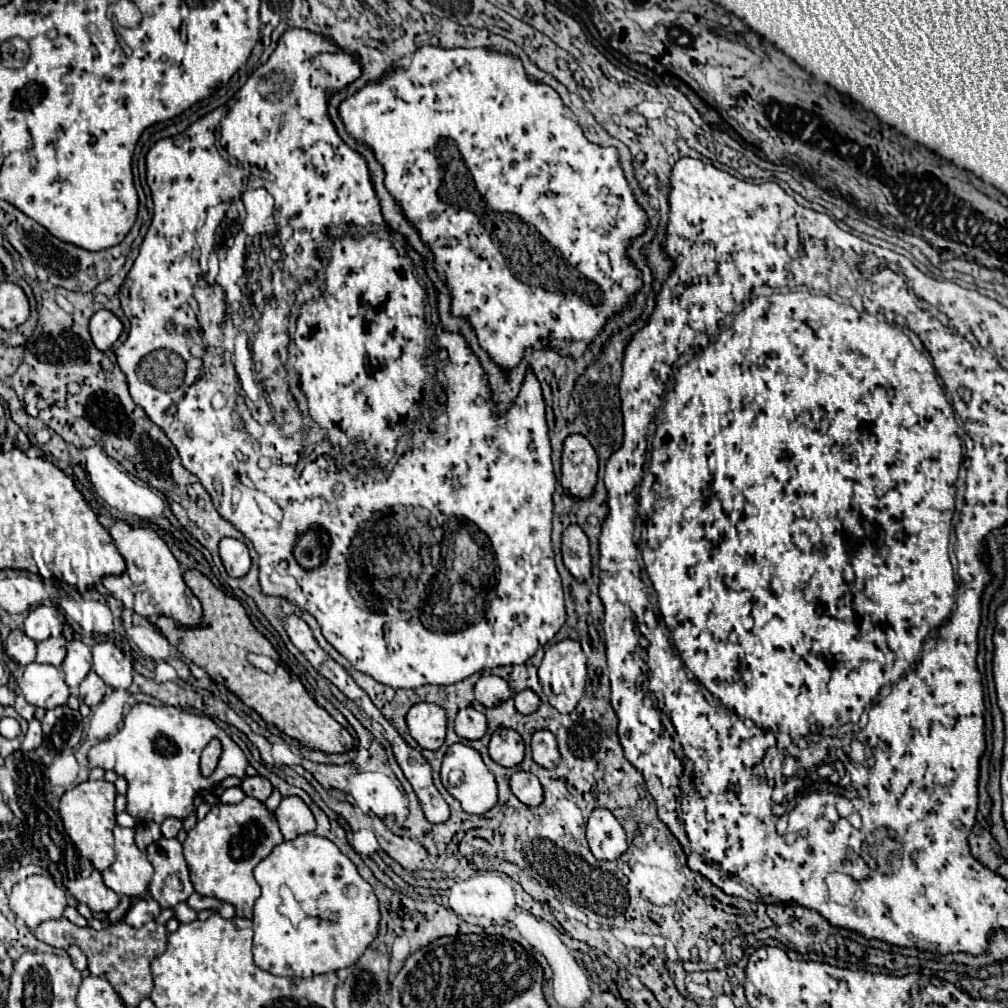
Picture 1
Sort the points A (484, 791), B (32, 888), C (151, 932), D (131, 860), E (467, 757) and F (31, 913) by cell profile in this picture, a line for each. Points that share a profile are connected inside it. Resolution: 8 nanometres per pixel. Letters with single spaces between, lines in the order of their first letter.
A E
B F
C
D

